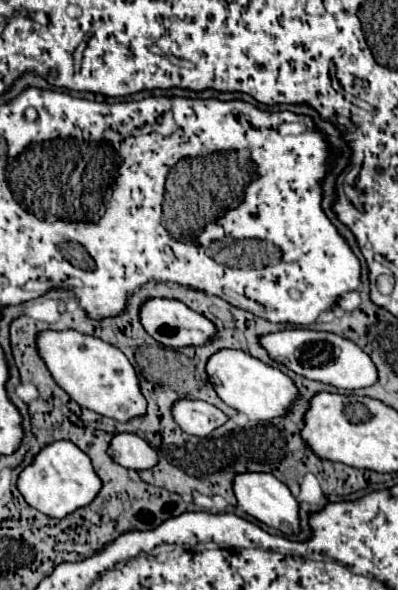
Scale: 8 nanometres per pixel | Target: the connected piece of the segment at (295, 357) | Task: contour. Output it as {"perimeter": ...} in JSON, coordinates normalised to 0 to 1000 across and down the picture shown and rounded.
{"perimeter":[[[721,556],[706,563],[661,566],[651,573],[651,583],[671,593],[671,600],[691,614],[721,620],[741,634],[766,637],[776,644],[802,644],[802,647],[837,651],[847,658],[872,658],[872,661],[917,658],[922,651],[942,647],[942,620],[932,617],[932,607],[907,590],[882,583],[882,576],[832,566],[832,563]]]}

